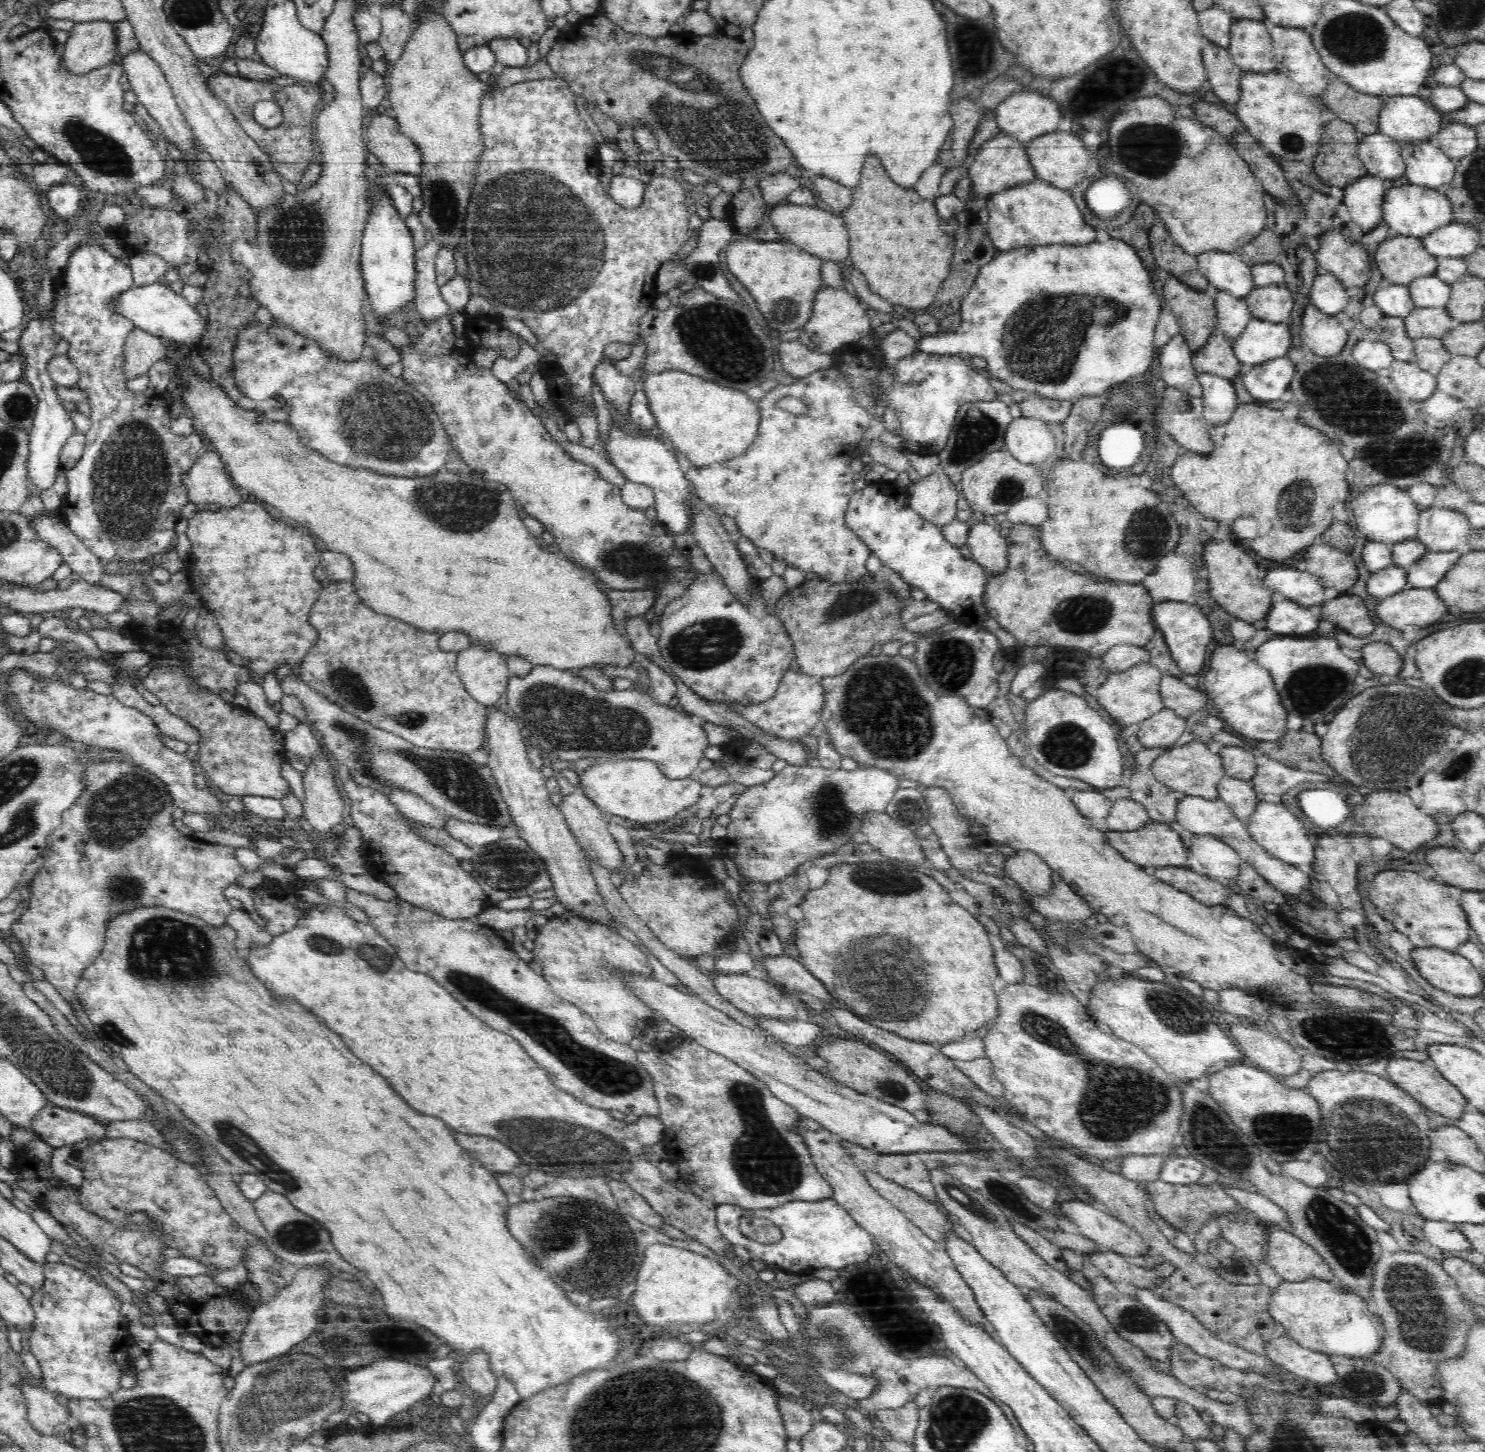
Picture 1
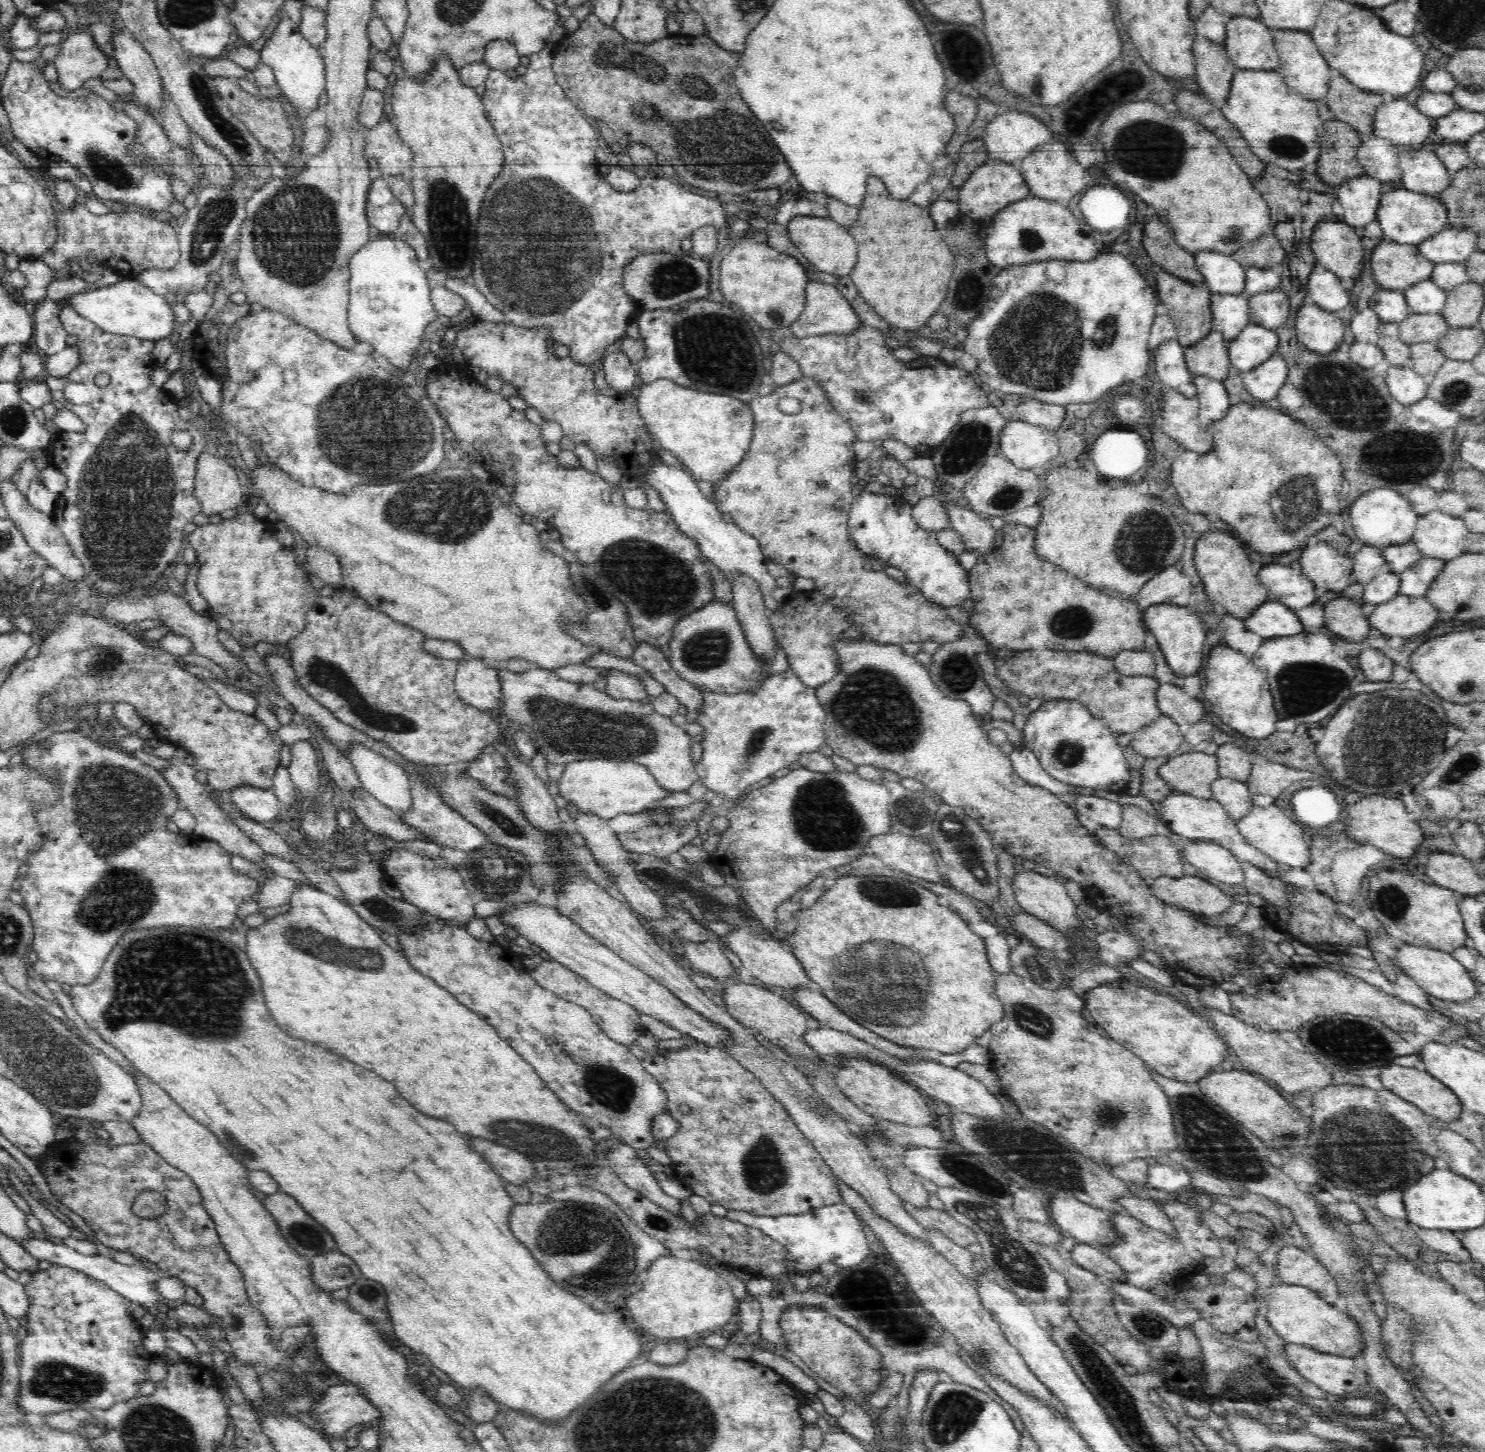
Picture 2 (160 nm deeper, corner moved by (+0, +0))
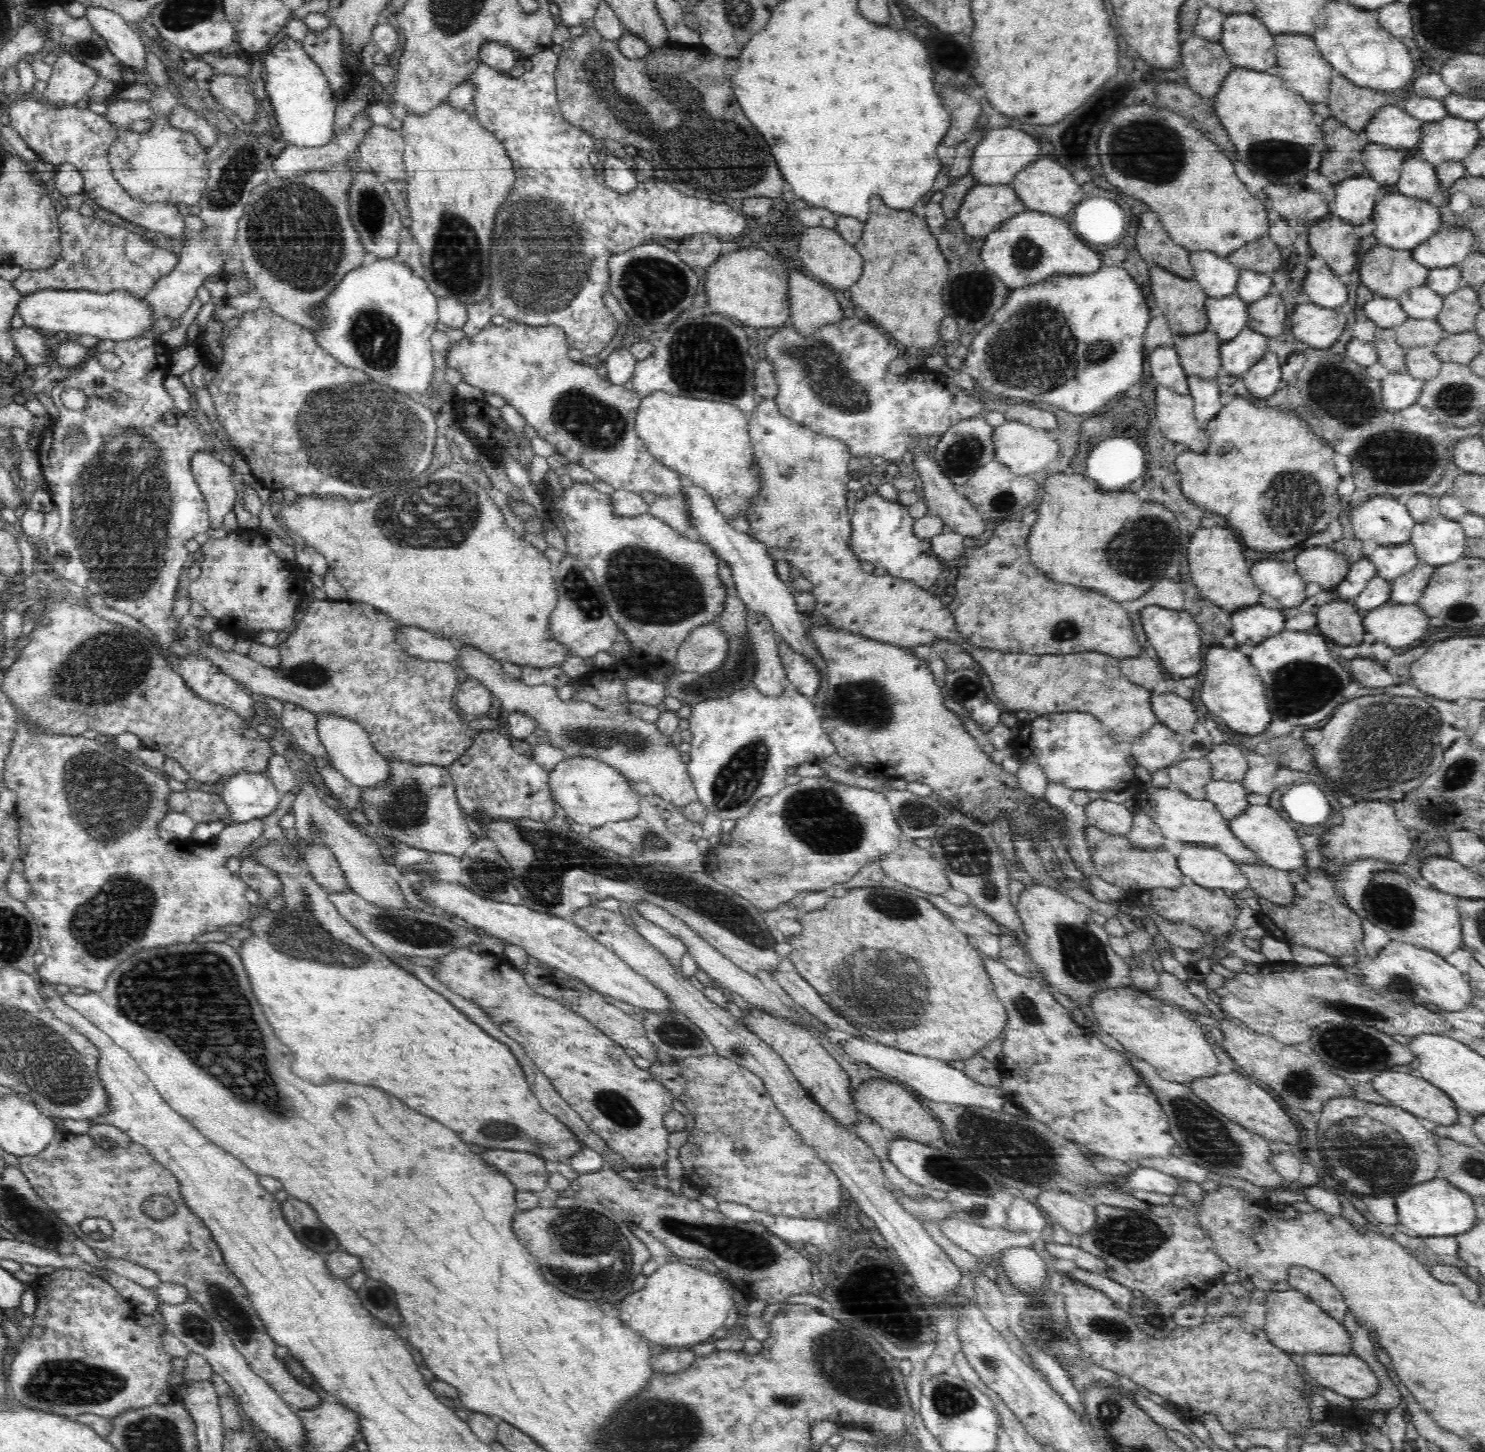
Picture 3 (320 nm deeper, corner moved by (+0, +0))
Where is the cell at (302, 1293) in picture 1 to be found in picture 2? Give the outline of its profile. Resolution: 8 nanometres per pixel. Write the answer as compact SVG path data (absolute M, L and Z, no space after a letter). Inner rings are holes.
M327 1252L310 1261L315 1286L324 1291L350 1288L360 1278L358 1266L340 1252Z

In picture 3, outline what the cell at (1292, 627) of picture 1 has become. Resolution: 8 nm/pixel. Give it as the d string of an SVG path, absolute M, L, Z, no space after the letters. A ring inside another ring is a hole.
M1256 604L1246 607L1241 611L1231 614L1230 624L1232 636L1242 644L1252 644L1254 646L1262 643L1264 640L1276 636L1284 628L1283 610L1272 609L1269 606Z

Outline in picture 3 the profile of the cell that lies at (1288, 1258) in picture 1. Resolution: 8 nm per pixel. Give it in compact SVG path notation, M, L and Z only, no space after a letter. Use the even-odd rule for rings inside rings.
M1303 1266L1290 1268L1288 1283L1291 1289L1298 1290L1330 1317L1343 1321L1348 1312L1340 1291L1320 1272Z

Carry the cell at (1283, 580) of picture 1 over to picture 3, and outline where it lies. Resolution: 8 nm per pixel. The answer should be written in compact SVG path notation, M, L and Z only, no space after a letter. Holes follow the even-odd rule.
M1260 560L1255 562L1249 570L1254 584L1264 594L1280 600L1282 606L1297 607L1306 600L1305 580L1293 568L1293 563L1280 564L1278 560ZM1282 594L1286 600L1282 600Z

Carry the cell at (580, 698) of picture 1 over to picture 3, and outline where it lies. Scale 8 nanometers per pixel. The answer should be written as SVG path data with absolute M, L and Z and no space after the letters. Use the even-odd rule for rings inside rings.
M458 644L463 650L456 658L458 666L469 678L475 678L500 698L503 708L528 715L538 723L538 728L552 734L550 742L562 749L566 758L593 757L618 769L632 781L650 784L654 793L682 810L697 800L697 793L687 771L686 763L680 759L680 752L672 746L670 736L662 734L657 723L646 722L630 712L606 712L585 700L562 701L554 686L542 684L528 686L519 678L510 678L502 670L499 661L476 647Z

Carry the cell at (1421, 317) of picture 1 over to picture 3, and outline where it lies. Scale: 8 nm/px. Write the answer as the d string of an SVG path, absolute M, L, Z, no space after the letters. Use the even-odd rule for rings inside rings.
M1407 319L1403 324L1393 327L1396 341L1400 347L1431 347L1444 339L1447 334L1434 319Z

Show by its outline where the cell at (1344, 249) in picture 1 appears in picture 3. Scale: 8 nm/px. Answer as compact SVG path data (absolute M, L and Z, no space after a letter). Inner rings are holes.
M1340 218L1318 220L1309 228L1309 247L1317 256L1324 258L1326 266L1337 275L1351 273L1358 264L1358 240L1354 236L1354 225Z

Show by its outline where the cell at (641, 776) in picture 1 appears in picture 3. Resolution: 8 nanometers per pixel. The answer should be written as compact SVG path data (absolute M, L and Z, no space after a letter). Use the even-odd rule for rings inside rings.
M572 757L559 762L550 772L551 796L566 814L567 823L588 824L597 828L608 822L619 822L635 818L640 813L640 794L631 788L629 780L621 772L593 757Z

